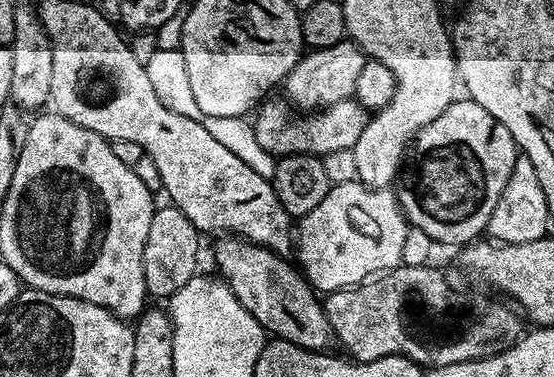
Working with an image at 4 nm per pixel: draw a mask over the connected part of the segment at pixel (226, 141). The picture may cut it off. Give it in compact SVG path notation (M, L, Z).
M157 49L145 64L145 70L147 75L150 76L151 87L154 88L155 95L158 96L160 103L165 107L170 107L171 111L175 111L176 114L201 120L207 132L214 136L223 147L238 155L243 163L247 163L253 171L258 172L263 178L272 180L276 165L274 154L268 153L265 148L260 147L258 140L255 139L252 124L246 118L201 114L199 105L191 92L191 85L187 76L186 59L184 59L180 49Z

